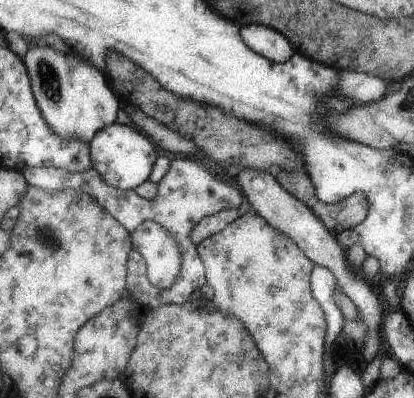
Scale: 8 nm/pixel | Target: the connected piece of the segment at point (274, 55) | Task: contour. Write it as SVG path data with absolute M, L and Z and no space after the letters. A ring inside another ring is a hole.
M262 24L241 25L238 28L238 35L246 47L274 63L284 63L293 57L292 44L281 32L272 28Z

